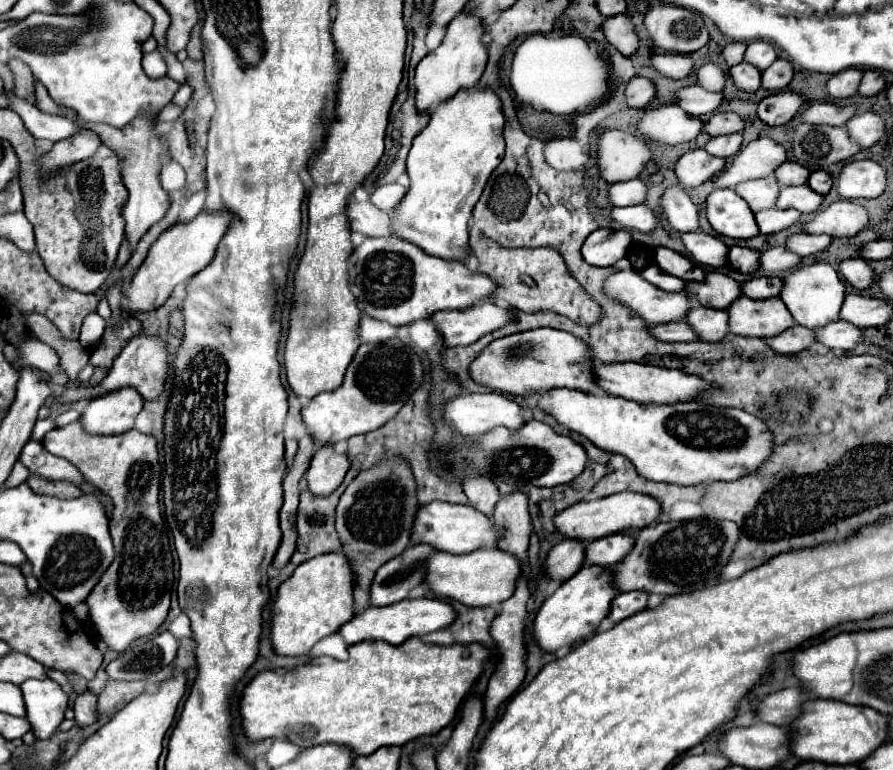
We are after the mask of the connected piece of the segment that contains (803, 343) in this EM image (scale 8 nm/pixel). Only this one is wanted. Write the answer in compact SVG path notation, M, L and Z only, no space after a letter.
M794 325L774 337L766 339L766 345L780 355L792 355L792 353L800 353L802 349L808 349L814 343L812 339L812 329L808 327L800 327Z

